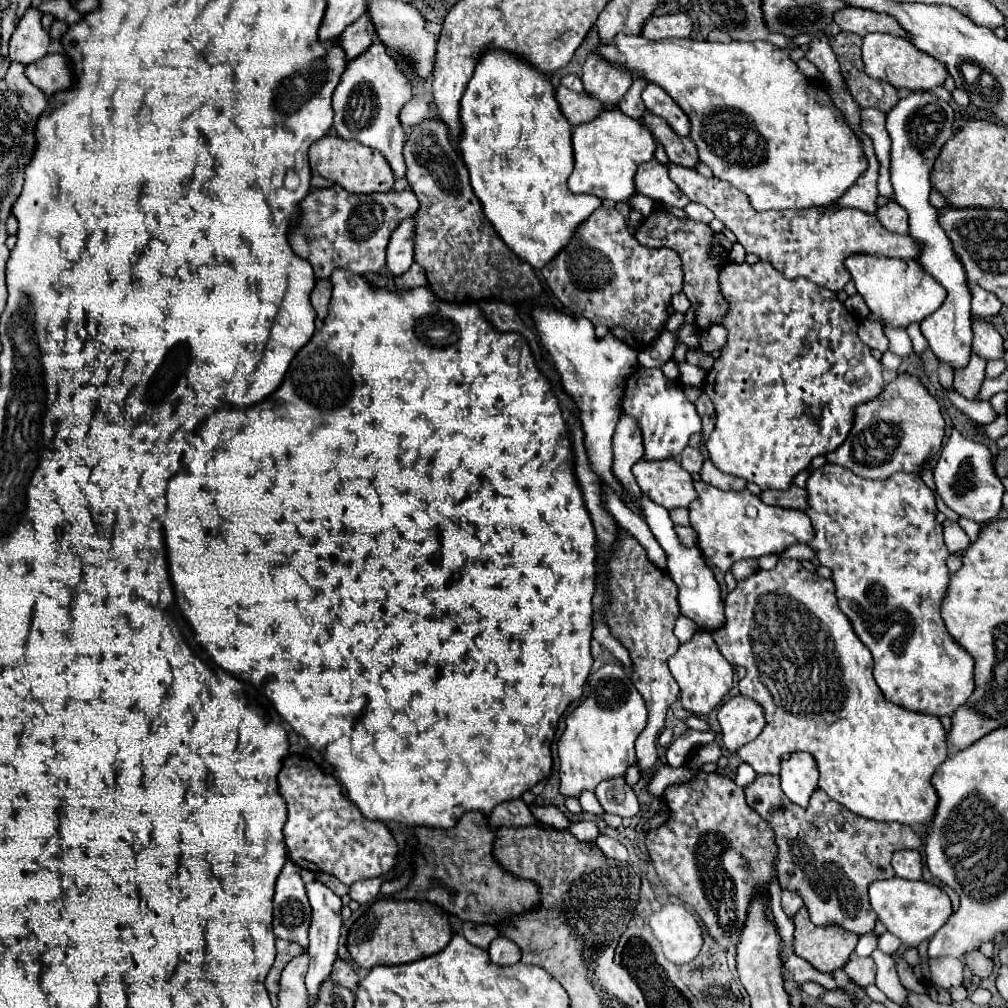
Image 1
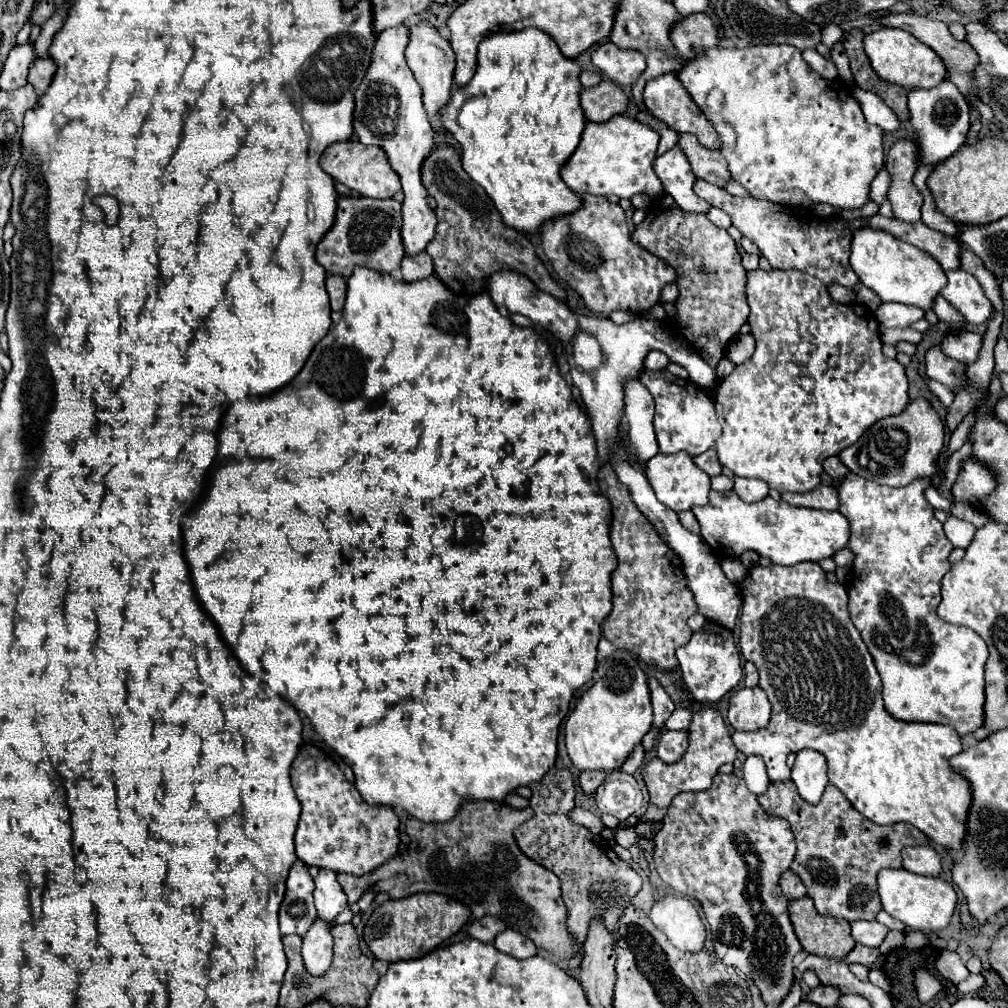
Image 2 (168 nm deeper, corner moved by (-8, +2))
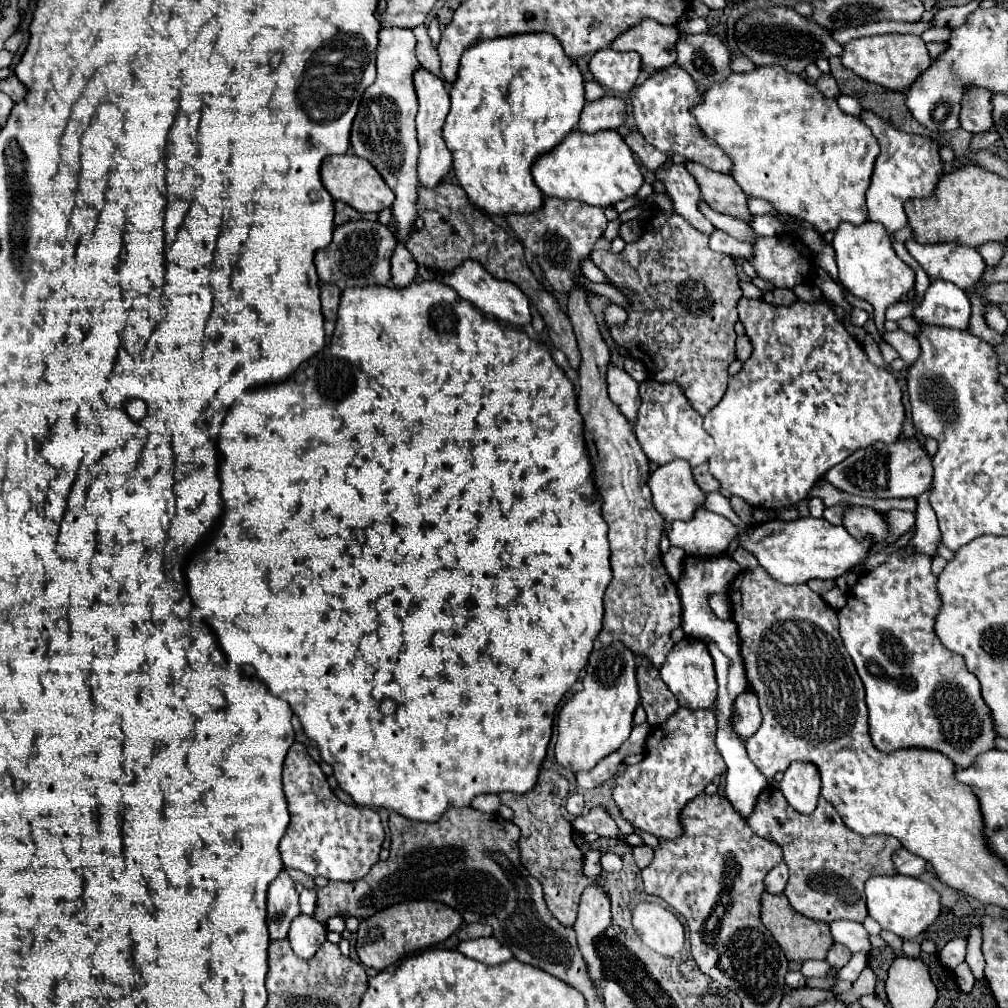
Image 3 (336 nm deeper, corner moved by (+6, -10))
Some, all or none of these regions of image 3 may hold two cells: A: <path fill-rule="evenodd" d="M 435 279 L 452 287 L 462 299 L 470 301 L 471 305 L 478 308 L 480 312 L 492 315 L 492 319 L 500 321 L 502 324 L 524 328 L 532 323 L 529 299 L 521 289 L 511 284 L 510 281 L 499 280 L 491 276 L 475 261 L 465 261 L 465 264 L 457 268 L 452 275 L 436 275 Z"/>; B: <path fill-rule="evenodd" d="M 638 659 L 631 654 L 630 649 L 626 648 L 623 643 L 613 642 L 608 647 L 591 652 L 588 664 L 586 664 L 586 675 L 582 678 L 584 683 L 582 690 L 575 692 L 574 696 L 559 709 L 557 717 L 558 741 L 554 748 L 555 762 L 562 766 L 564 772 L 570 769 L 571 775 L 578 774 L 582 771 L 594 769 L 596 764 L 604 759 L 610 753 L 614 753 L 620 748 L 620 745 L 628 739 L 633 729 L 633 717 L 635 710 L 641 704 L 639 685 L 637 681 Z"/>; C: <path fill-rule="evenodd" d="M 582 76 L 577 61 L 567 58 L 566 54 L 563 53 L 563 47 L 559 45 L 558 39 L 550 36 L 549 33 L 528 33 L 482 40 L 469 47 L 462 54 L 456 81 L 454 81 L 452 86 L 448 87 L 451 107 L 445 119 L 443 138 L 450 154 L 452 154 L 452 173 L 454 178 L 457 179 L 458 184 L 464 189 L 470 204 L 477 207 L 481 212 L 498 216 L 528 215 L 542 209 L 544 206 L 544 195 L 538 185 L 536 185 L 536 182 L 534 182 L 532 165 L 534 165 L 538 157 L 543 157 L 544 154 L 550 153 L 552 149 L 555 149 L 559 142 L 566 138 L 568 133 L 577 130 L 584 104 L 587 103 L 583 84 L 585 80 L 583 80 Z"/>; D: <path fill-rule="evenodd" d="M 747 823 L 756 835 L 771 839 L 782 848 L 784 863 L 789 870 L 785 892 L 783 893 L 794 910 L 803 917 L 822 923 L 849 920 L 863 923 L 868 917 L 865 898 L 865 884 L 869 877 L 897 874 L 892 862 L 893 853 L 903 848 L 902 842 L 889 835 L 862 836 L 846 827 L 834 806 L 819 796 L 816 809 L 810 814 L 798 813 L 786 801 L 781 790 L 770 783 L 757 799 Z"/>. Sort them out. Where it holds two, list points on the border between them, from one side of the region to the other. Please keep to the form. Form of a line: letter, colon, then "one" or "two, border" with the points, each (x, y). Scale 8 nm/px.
A: one
B: one
C: one
D: one

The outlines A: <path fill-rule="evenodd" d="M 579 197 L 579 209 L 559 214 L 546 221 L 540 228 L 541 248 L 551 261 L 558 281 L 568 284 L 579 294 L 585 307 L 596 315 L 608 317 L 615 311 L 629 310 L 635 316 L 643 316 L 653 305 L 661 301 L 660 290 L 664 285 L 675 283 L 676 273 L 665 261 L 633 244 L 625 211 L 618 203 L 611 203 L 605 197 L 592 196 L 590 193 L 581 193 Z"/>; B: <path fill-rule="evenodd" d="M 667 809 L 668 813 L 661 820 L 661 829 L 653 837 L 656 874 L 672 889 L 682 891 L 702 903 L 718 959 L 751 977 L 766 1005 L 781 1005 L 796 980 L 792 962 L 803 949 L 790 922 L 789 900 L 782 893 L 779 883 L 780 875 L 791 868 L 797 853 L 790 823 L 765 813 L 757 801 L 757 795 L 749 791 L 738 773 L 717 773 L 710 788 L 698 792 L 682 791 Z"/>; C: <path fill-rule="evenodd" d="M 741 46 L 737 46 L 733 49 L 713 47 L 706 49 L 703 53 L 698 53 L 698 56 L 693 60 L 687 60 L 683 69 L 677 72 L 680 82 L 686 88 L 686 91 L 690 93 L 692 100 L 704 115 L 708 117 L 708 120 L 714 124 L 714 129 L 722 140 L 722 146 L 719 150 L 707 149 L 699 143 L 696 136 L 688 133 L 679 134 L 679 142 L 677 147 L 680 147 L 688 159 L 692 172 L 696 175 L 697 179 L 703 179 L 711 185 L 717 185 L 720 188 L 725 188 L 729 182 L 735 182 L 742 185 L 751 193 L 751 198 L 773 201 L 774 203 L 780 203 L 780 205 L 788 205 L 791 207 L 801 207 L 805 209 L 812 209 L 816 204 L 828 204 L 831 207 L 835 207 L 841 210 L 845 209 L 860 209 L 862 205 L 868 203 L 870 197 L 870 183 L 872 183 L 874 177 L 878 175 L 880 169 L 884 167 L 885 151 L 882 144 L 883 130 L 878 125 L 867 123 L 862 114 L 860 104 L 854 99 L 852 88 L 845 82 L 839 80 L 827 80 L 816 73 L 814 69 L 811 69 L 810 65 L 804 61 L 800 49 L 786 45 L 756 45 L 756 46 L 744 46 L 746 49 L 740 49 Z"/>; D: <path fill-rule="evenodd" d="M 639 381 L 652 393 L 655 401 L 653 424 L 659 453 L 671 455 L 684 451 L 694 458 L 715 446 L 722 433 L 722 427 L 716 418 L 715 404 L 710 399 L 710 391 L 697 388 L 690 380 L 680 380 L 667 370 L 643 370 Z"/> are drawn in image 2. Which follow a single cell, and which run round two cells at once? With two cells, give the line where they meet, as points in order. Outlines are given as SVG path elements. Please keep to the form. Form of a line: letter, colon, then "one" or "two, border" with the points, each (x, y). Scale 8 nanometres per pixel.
A: one
B: one
C: two, border (719, 150), (726, 161), (727, 169), (733, 181)
D: one

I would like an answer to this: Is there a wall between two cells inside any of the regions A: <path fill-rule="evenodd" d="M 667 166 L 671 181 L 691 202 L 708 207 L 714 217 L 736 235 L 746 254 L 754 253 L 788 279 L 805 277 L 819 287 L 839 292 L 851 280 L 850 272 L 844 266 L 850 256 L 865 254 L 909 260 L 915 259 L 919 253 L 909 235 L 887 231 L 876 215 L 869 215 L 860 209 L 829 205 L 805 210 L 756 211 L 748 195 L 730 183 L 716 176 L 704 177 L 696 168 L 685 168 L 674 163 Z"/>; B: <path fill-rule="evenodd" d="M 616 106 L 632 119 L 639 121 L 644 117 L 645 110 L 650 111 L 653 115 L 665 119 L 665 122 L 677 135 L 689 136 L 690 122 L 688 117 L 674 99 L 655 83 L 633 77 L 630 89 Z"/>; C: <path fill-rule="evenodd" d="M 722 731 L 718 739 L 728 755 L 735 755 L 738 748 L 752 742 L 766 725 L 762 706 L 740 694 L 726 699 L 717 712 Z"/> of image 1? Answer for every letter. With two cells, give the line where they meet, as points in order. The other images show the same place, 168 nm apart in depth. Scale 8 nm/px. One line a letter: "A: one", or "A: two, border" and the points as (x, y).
A: one
B: two, border (648, 82), (640, 94), (646, 109)
C: one

